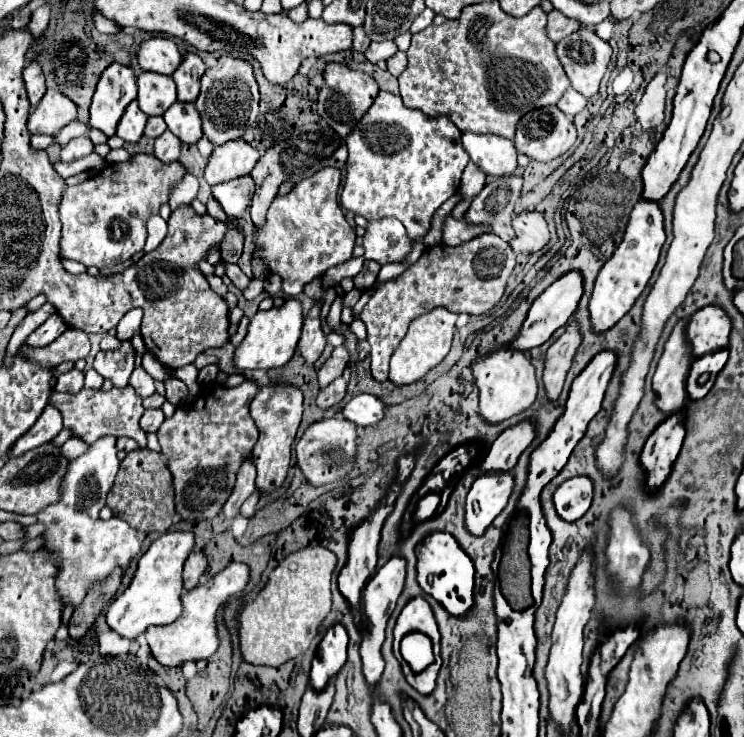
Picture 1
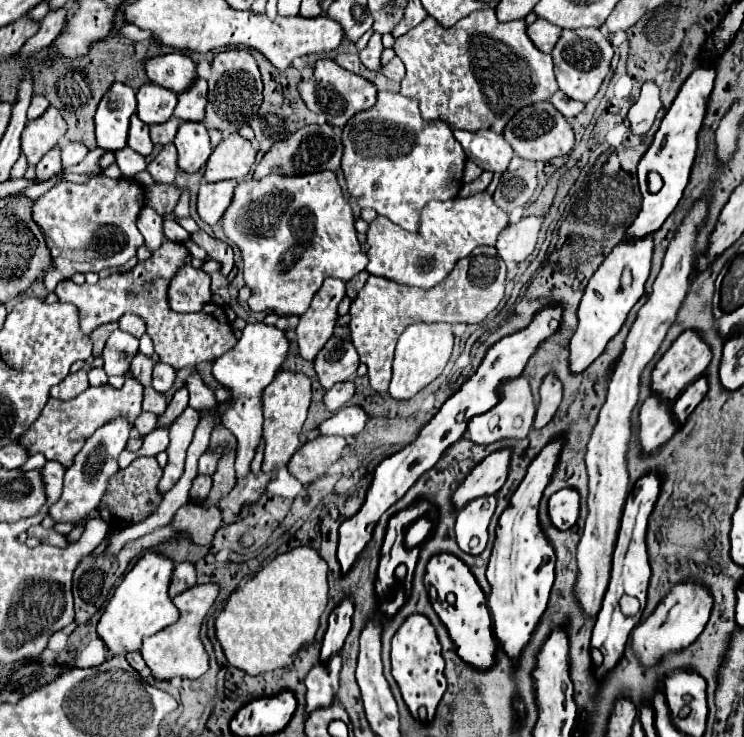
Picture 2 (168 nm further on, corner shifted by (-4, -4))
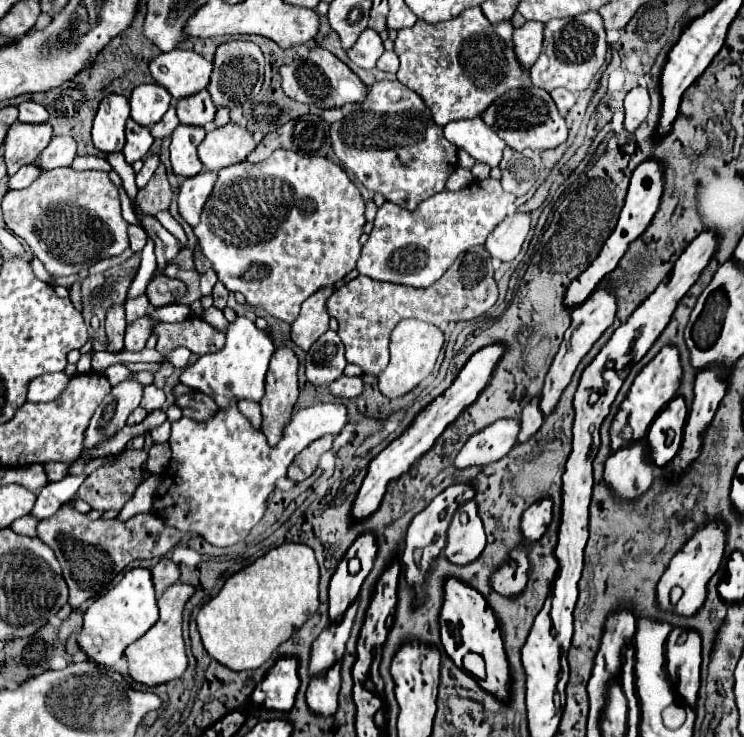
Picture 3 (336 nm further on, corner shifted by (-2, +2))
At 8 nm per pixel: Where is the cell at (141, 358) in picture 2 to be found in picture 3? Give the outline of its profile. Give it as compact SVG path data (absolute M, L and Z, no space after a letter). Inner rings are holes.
M142 317L138 319L138 323L130 323L128 329L126 329L126 337L124 337L124 343L126 343L126 351L142 351L146 347L146 341L152 333L152 327L156 323L152 323L148 317Z

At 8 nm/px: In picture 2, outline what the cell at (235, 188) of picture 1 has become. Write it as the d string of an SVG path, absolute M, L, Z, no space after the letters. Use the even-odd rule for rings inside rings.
M216 181L216 183L200 183L198 189L198 203L196 211L204 223L210 227L218 223L222 213L232 201L232 191L236 187L236 181Z

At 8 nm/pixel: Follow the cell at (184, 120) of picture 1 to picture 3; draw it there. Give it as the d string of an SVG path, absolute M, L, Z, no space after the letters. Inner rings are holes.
M178 125L172 133L170 143L170 161L172 169L178 177L192 177L202 171L202 163L198 159L198 145L204 141L206 129L194 125Z

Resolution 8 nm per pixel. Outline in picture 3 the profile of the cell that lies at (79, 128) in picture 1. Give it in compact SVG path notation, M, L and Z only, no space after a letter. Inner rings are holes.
M24 165L16 175L10 177L10 183L8 187L10 189L22 189L22 187L28 187L32 185L32 181L42 173L42 169L38 169L38 165Z

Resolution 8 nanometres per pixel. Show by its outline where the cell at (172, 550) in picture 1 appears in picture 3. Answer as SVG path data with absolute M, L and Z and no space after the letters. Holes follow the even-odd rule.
M134 567L124 573L118 585L114 585L106 595L102 595L88 607L88 611L84 613L84 629L78 637L78 643L88 653L90 661L112 667L122 657L124 649L130 643L138 641L158 621L158 617L160 611L150 569Z

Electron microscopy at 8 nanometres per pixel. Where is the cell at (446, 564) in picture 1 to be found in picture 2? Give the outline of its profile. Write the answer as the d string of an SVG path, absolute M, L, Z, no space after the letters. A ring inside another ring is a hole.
M450 553L434 555L426 567L426 589L430 591L430 603L438 619L452 637L458 657L466 665L472 665L472 669L476 671L492 669L496 665L498 655L498 645L492 629L492 615L486 603L486 595L482 593L470 569Z

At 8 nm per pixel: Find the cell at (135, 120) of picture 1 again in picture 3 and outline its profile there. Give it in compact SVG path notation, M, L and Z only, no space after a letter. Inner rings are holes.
M128 119L126 123L126 145L122 149L128 163L134 163L138 159L144 159L152 147L152 135L146 127L140 127L134 119Z

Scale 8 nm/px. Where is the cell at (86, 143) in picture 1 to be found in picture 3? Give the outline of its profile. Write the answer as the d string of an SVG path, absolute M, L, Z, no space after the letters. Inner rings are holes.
M52 137L50 145L40 153L38 165L42 169L70 167L76 157L76 139L74 137Z

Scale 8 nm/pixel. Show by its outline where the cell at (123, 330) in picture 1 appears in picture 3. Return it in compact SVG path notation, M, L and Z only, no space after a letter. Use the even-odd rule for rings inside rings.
M144 295L138 299L126 299L126 303L124 303L126 321L134 323L136 319L144 317L148 313L148 307L150 307L150 303L148 303L148 297L144 297Z

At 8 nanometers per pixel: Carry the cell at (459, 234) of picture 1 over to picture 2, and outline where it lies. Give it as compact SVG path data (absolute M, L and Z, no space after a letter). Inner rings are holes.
M482 191L470 197L450 201L430 201L424 209L420 229L408 233L388 217L376 217L368 229L368 265L366 271L408 287L430 289L448 277L456 261L468 257L480 245L496 245L498 233L508 225L508 213L496 207L490 193Z

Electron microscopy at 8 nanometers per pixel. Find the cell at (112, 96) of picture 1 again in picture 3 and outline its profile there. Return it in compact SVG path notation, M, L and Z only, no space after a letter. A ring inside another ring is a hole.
M108 95L102 99L92 127L92 141L102 153L122 151L126 143L124 129L128 117L130 105L124 95Z

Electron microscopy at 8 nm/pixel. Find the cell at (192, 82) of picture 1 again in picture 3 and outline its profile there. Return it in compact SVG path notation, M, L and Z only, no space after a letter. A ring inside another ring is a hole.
M206 89L186 97L186 99L180 99L176 103L176 111L178 111L178 119L180 123L184 125L208 125L212 123L214 119L214 113L216 113L216 107L210 99L210 93Z

